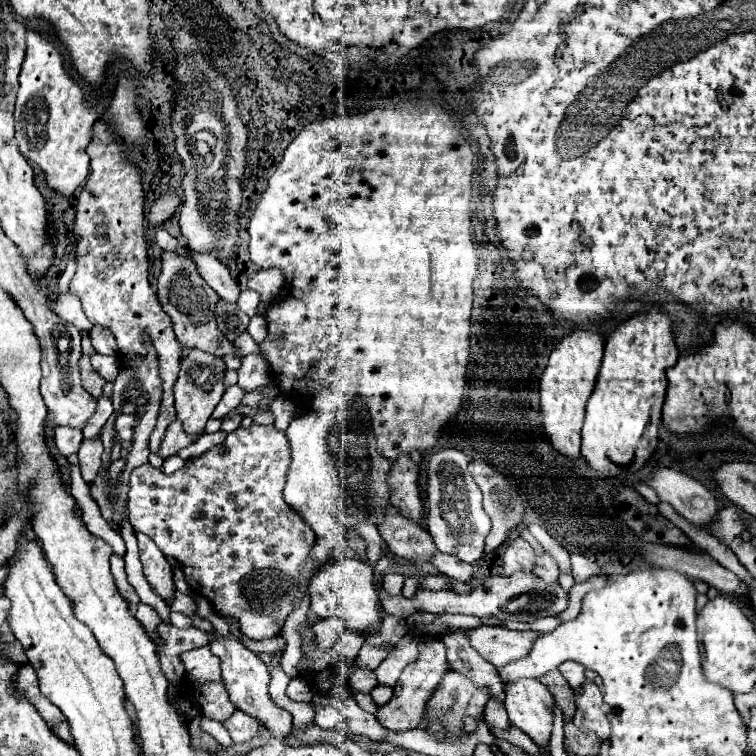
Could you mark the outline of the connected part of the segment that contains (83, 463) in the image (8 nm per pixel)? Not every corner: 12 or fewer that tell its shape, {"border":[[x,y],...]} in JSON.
{"border":[[84,440],[78,450],[84,482],[92,482],[102,467],[104,447]]}

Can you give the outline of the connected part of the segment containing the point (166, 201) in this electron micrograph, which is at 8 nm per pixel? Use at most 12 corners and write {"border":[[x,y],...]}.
{"border":[[176,194],[160,196],[150,214],[152,224],[162,224],[176,212]]}

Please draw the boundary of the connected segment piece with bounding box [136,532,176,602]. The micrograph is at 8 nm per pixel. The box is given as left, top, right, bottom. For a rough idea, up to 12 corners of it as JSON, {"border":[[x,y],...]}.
{"border":[[136,532],[144,576],[168,602],[172,566],[148,536]]}

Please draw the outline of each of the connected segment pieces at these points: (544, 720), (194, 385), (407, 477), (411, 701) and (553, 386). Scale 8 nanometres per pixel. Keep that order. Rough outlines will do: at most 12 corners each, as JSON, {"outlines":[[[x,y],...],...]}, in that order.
{"outlines":[[[538,678],[504,684],[516,728],[550,740],[550,690]],[[198,348],[180,360],[176,416],[204,430],[224,394],[224,360]],[[410,456],[394,460],[386,478],[390,504],[412,522],[424,510]],[[438,636],[402,670],[392,700],[376,710],[392,732],[418,728],[448,672]],[[572,330],[540,378],[542,430],[580,454],[604,336]]]}

